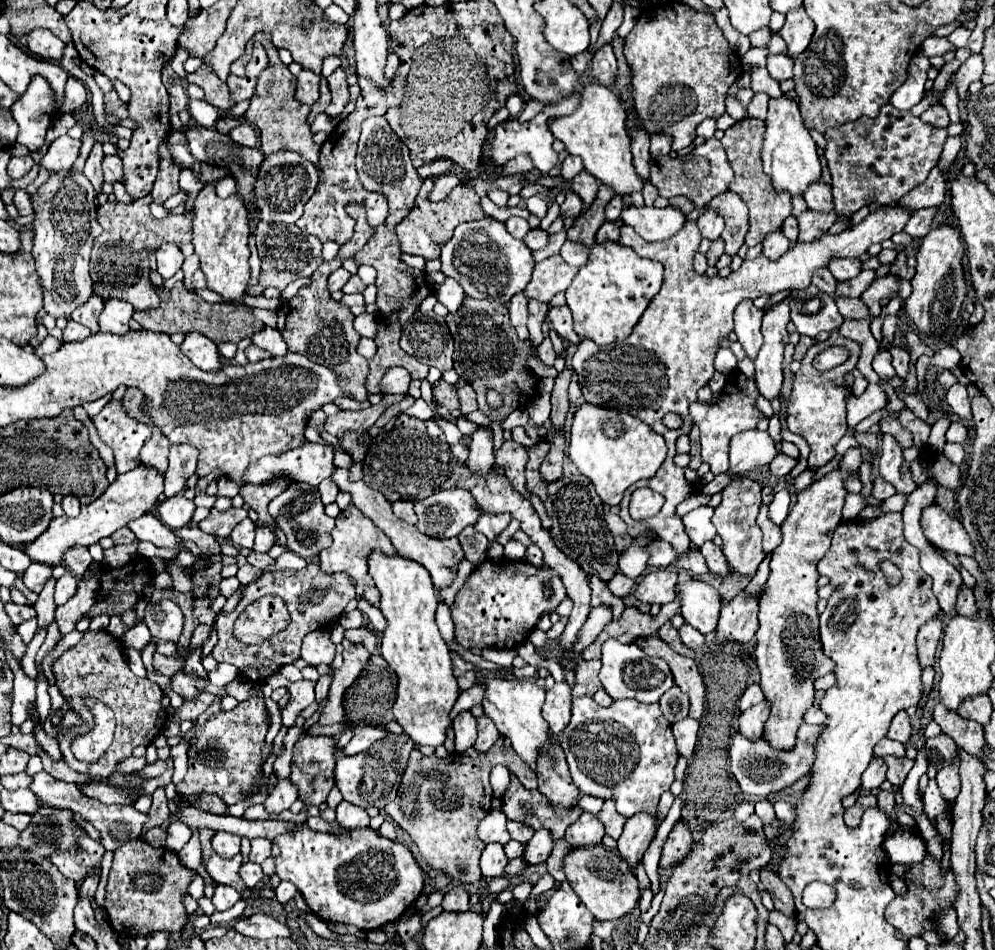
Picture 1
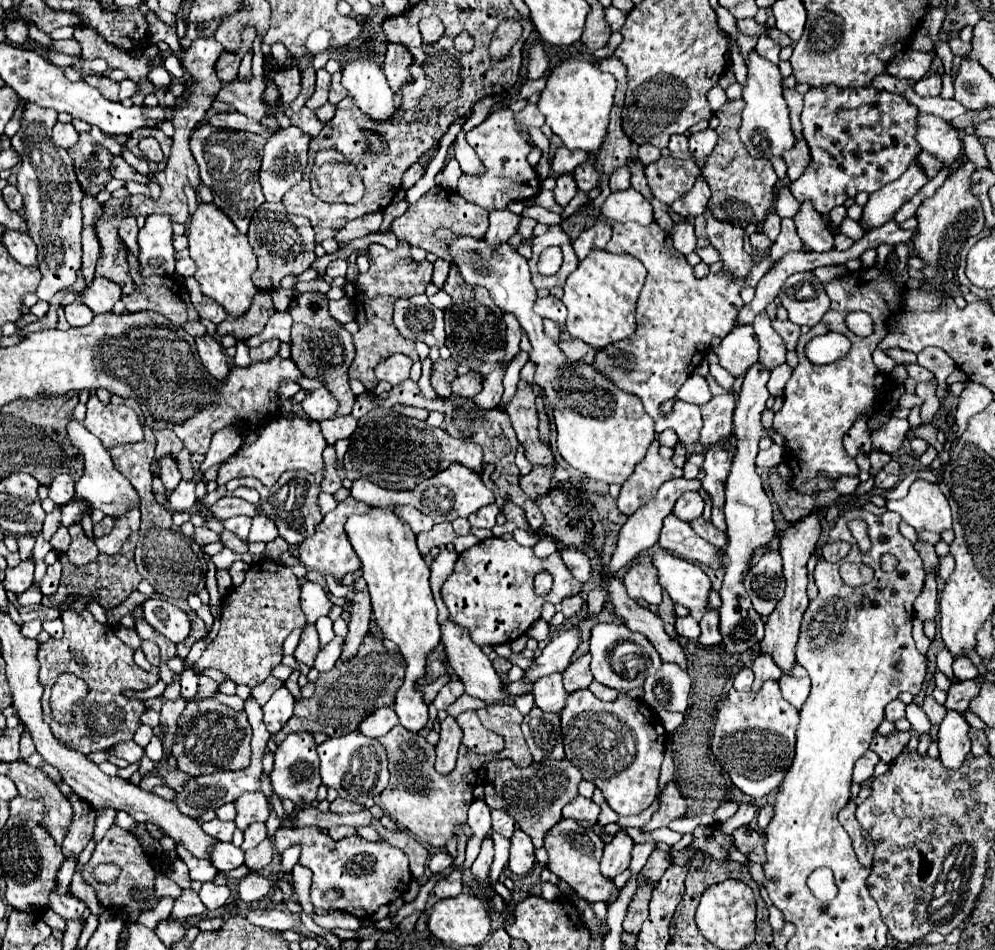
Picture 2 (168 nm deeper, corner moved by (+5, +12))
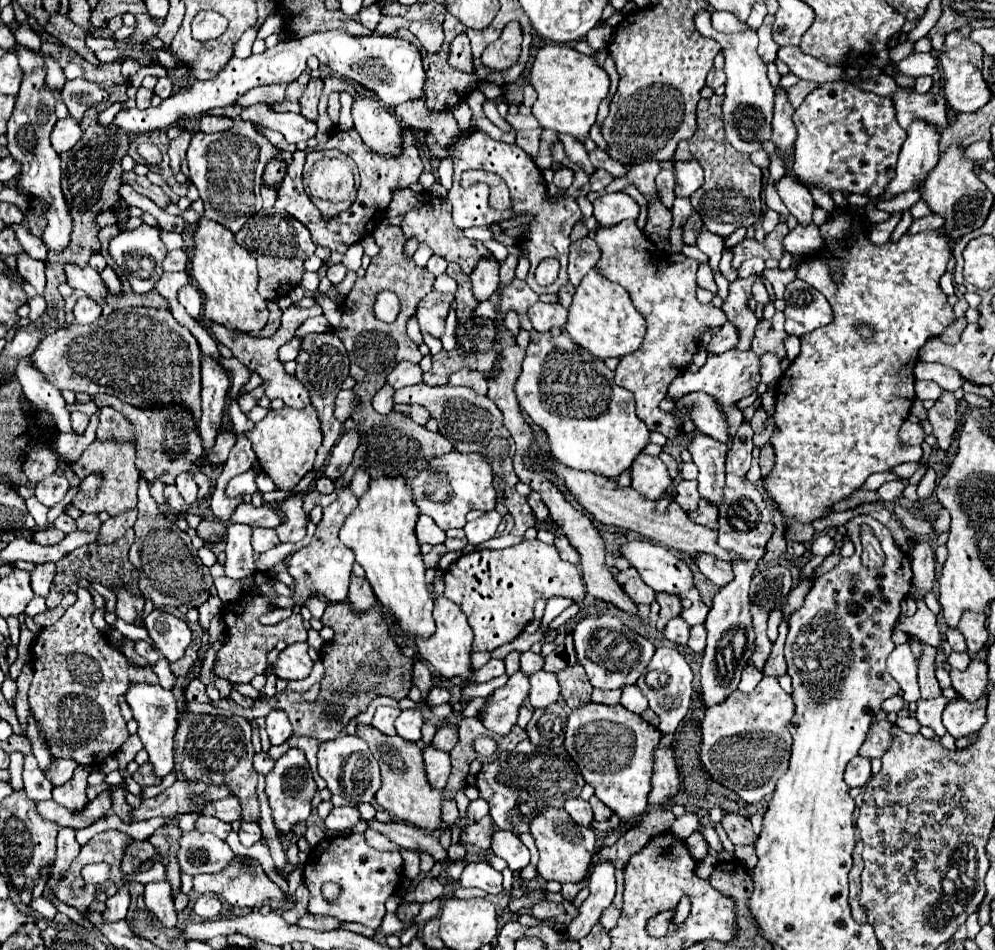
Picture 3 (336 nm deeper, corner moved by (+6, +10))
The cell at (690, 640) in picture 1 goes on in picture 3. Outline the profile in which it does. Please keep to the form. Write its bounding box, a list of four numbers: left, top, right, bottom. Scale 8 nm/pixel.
[664,618,690,644]

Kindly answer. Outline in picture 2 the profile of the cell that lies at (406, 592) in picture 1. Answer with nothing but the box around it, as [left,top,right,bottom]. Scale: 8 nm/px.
[345,508,441,732]

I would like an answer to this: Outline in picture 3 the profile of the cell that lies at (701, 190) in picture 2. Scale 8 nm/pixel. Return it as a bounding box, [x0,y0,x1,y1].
[674,160,704,196]

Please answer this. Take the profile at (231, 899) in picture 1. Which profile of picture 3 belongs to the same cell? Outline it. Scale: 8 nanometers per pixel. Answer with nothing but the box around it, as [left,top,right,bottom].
[194,894,222,920]

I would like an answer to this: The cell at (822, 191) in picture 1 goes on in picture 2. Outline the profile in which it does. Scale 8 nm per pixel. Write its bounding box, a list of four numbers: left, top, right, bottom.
[783,140,809,180]

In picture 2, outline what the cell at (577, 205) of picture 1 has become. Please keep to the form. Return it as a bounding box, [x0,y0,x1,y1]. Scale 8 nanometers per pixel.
[553,174,577,206]

